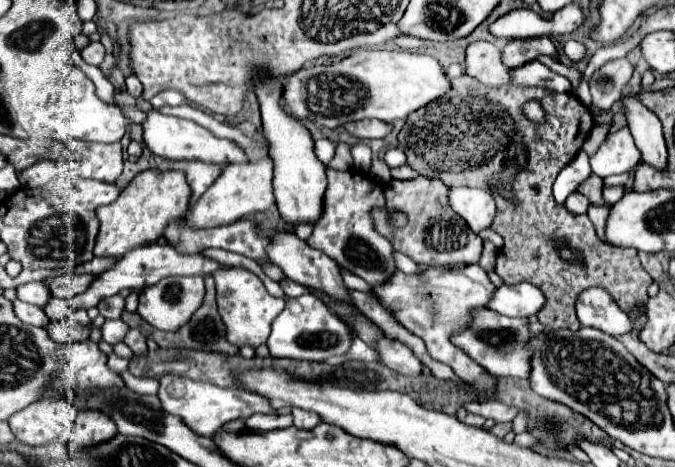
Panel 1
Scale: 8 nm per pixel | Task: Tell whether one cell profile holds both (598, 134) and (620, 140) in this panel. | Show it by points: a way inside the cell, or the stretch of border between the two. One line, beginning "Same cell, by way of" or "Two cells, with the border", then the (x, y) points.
Two cells, with the border (590, 156), (592, 156), (592, 154), (595, 154), (599, 150), (599, 147), (603, 144), (603, 141), (607, 138), (607, 135), (610, 133)

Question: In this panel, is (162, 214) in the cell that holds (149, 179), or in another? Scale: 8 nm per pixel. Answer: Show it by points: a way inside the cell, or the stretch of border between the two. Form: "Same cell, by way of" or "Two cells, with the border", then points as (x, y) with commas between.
Same cell, by way of (166, 205)

